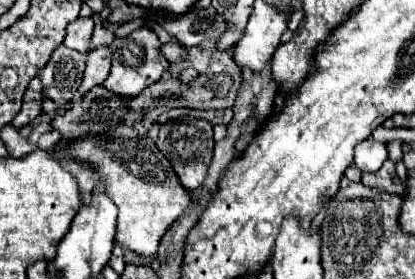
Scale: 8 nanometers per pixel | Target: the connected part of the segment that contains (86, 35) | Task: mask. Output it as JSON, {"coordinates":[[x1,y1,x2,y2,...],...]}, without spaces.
{"coordinates":[[79,17,75,19,69,27,67,27,67,37,63,41,63,45,67,45,69,49,75,49,79,53,85,53,89,49,91,43,91,33,93,33,93,19,87,17]]}

